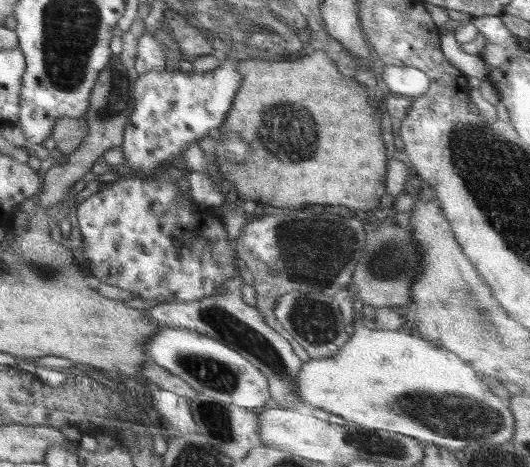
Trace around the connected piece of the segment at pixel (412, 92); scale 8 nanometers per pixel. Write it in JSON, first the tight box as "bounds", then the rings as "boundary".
{"bounds":[382,67,430,99],"boundary":[[[383,67],[382,79],[389,87],[391,95],[399,94],[412,99],[422,99],[430,87],[429,76],[425,72],[412,67]]]}

